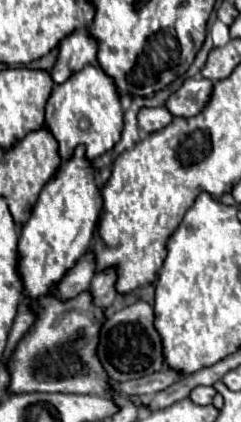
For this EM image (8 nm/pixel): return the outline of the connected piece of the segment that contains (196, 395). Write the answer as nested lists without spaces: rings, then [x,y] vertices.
[[[197,386],[197,388],[193,388],[189,398],[199,406],[209,406],[209,404],[213,404],[215,394],[217,394],[217,390],[213,386]]]

